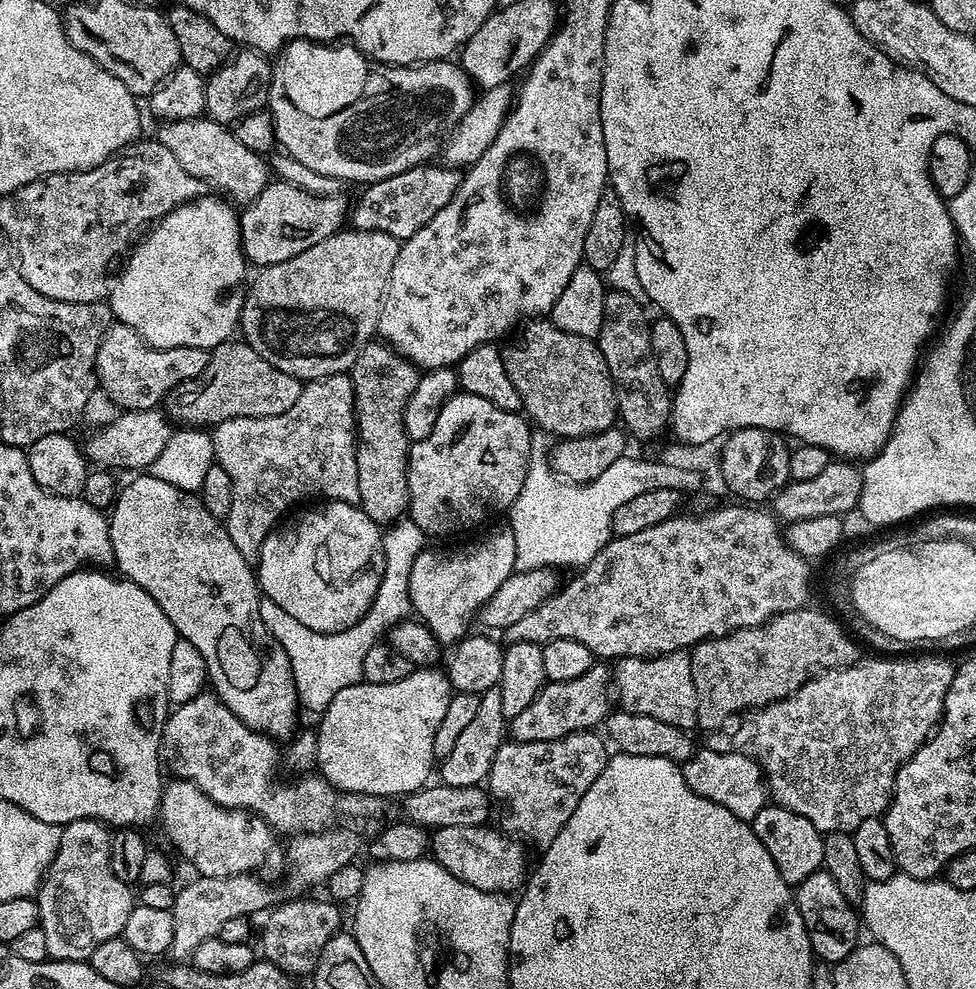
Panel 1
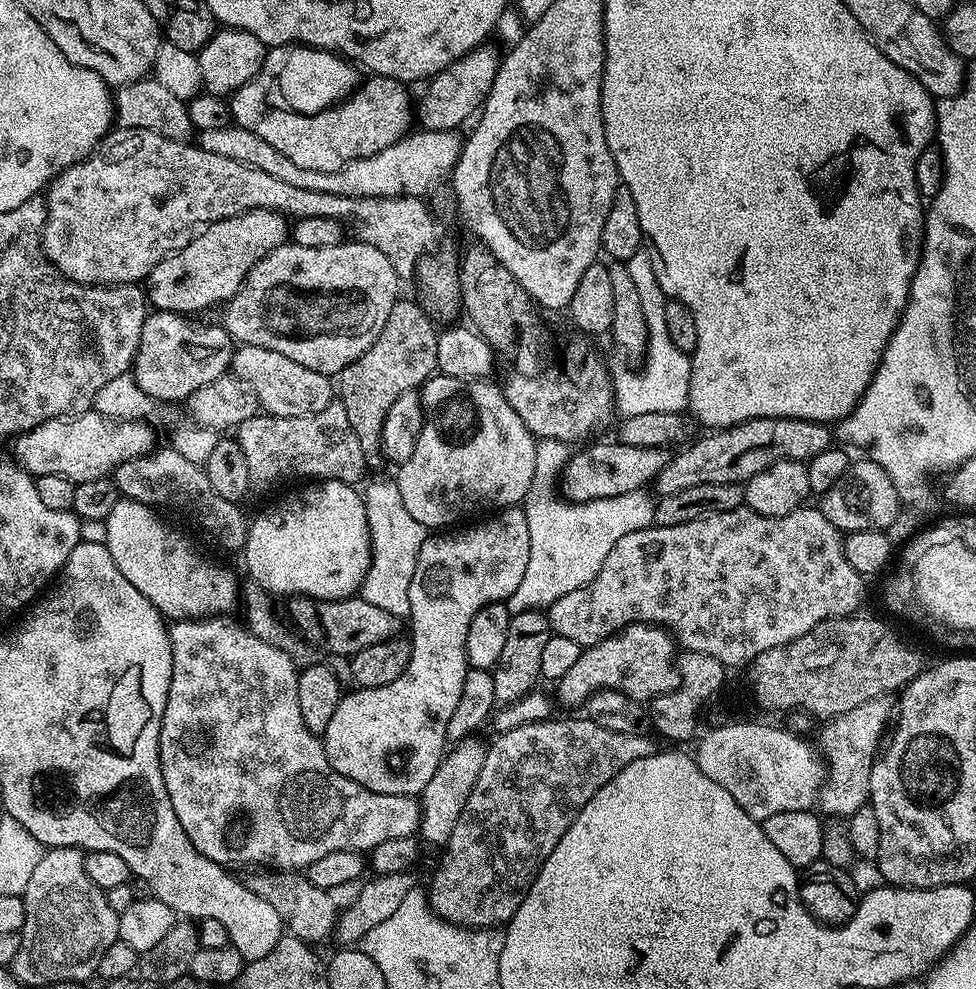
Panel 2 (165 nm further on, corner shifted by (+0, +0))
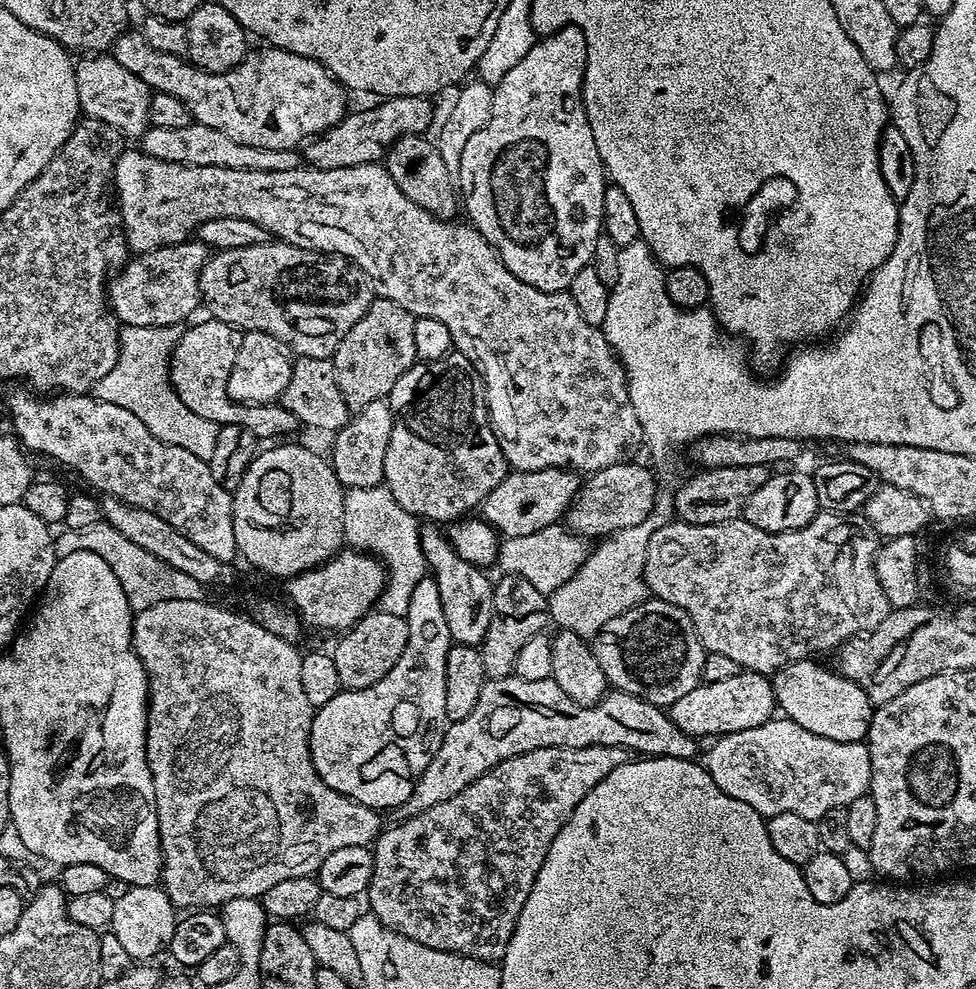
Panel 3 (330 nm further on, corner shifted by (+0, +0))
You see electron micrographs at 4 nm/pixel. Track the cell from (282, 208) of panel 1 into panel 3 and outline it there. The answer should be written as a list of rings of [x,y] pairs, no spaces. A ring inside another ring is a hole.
[[[199,242],[171,244],[169,248],[156,248],[153,252],[141,252],[133,255],[132,261],[111,277],[108,285],[110,311],[121,325],[130,328],[170,328],[185,323],[184,319],[197,307],[201,307],[200,271],[208,261],[210,249]]]

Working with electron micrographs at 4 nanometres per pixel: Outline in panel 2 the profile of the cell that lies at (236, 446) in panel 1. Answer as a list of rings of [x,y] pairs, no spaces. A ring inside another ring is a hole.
[[[339,402],[294,418],[267,414],[251,416],[235,429],[234,439],[242,450],[248,479],[253,485],[276,484],[291,476],[308,476],[304,478],[313,481],[337,480],[353,486],[365,479],[366,453],[350,426],[350,418],[346,418],[346,410]]]

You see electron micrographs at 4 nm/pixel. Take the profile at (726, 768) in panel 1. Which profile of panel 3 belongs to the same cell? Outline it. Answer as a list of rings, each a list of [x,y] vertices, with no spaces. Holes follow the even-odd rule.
[[[782,716],[773,718],[764,725],[738,733],[717,736],[708,748],[706,767],[710,778],[730,798],[754,806],[758,814],[765,819],[778,814],[790,813],[801,815],[807,820],[817,821],[829,810],[847,807],[854,798],[867,793],[870,776],[870,758],[867,745],[858,743],[840,743],[821,735],[811,734],[798,723]]]

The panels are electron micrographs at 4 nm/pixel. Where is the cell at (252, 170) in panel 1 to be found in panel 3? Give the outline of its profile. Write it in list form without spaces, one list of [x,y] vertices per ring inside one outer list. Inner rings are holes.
[[[84,58],[75,65],[76,85],[80,111],[87,119],[97,120],[99,124],[110,126],[121,137],[143,137],[148,131],[148,101],[150,89],[130,70],[111,58]],[[105,59],[105,60],[104,60]]]

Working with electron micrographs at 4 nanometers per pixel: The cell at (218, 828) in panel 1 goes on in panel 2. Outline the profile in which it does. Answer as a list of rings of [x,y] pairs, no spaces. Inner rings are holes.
[[[260,870],[250,886],[254,894],[266,898],[274,910],[278,910],[278,918],[284,923],[285,929],[299,940],[307,944],[320,946],[323,940],[333,939],[337,931],[338,910],[330,902],[330,894],[308,880],[307,875],[296,870]]]

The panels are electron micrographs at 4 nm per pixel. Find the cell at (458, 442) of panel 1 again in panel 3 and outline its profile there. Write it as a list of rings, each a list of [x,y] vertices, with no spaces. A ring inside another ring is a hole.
[[[459,354],[429,364],[417,362],[398,378],[390,400],[396,406],[416,404],[392,421],[384,484],[394,494],[394,502],[436,526],[475,513],[510,472],[488,418],[484,381],[475,366]]]

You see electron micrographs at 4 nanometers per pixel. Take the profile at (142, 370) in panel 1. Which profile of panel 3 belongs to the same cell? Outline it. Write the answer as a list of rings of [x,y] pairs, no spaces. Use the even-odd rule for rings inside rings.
[[[204,318],[201,324],[196,324],[193,328],[185,327],[182,332],[182,339],[177,343],[176,351],[170,361],[173,369],[188,368],[188,377],[184,381],[178,378],[172,380],[172,388],[180,401],[194,414],[204,408],[204,416],[212,416],[208,408],[224,408],[224,395],[228,393],[228,356],[232,356],[232,328],[224,324],[221,320]]]

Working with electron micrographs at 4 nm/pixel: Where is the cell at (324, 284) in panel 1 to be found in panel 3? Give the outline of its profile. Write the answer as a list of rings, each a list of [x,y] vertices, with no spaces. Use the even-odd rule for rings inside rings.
[[[269,242],[258,246],[242,246],[238,250],[217,251],[209,255],[208,261],[204,264],[204,269],[200,271],[200,299],[203,307],[208,307],[207,315],[214,320],[221,320],[231,328],[239,329],[240,332],[264,332],[270,338],[274,338],[277,343],[283,346],[289,353],[300,358],[322,358],[327,360],[336,353],[336,346],[342,342],[342,338],[349,330],[355,326],[368,312],[368,307],[372,305],[374,299],[374,288],[364,271],[353,264],[350,260],[345,260],[342,256],[329,256],[319,252],[310,252],[306,248],[295,248],[293,244],[283,242]]]

